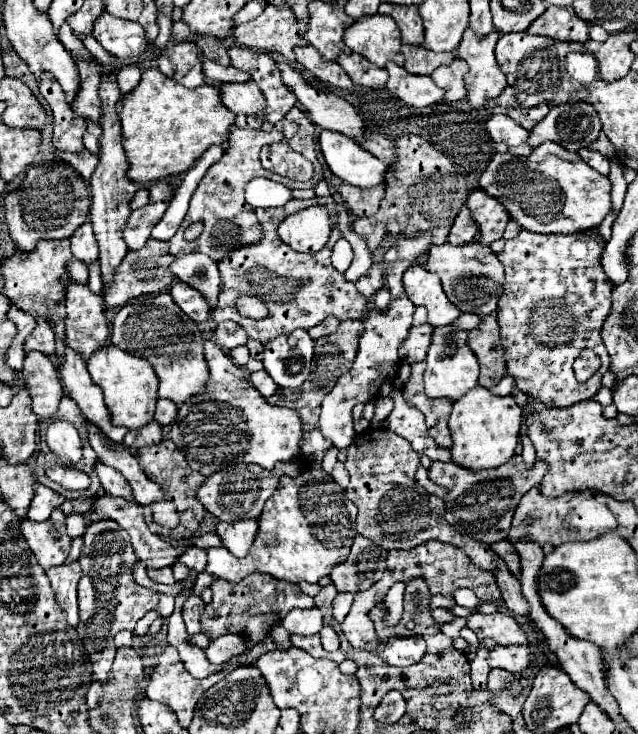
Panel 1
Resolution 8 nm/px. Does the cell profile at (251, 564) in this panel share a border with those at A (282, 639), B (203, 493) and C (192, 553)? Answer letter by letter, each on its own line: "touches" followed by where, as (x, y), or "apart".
A: apart
B: touches (264, 503)
C: touches (206, 560)

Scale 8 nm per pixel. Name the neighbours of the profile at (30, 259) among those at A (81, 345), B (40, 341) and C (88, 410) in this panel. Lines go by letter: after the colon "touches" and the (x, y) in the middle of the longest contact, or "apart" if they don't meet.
A: touches (65, 313)
B: touches (52, 331)
C: touches (64, 354)

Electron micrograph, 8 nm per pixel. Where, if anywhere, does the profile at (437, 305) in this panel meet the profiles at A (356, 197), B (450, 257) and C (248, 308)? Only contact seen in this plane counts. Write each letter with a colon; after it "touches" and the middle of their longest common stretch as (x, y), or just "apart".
A: apart
B: touches (442, 288)
C: apart

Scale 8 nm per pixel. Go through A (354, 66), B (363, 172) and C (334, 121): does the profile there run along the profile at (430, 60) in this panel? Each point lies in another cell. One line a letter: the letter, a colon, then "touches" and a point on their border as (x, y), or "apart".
A: apart
B: apart
C: apart

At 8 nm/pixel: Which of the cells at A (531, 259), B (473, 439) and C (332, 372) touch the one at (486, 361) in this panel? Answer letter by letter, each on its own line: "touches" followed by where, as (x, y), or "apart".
A: touches (501, 342)
B: touches (483, 386)
C: apart

